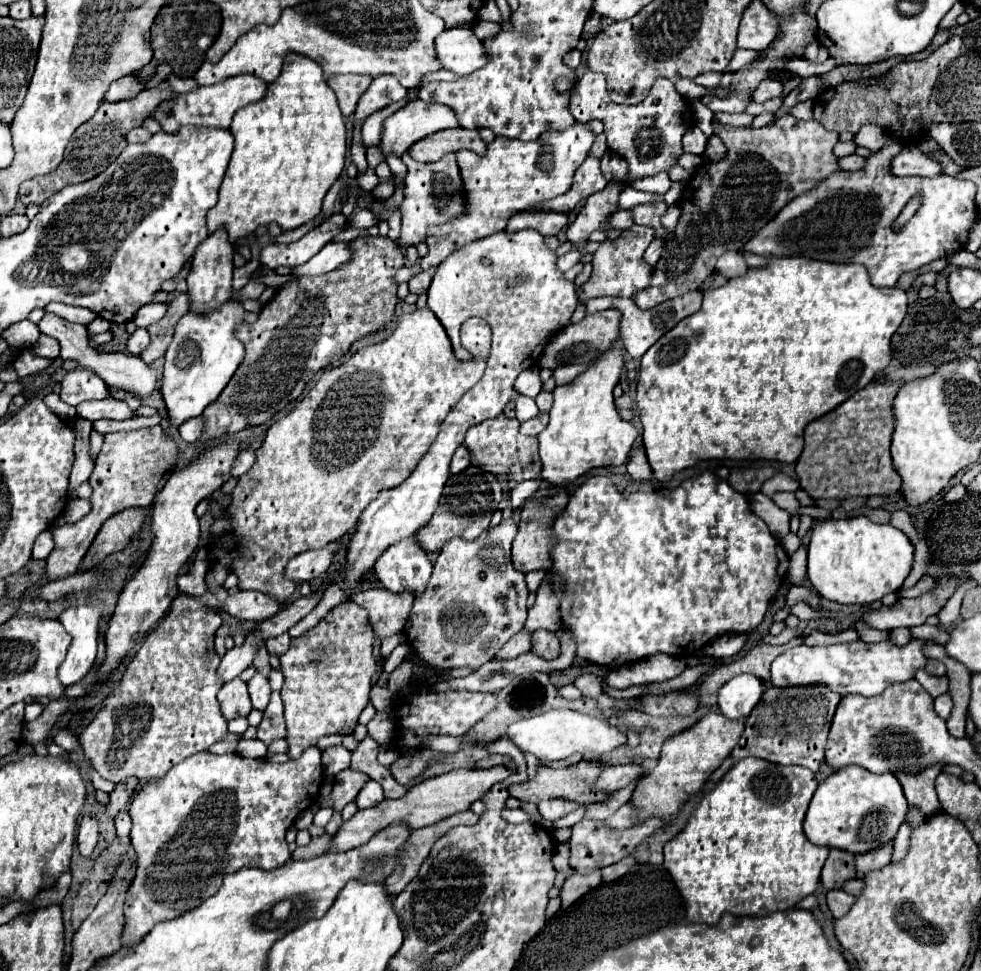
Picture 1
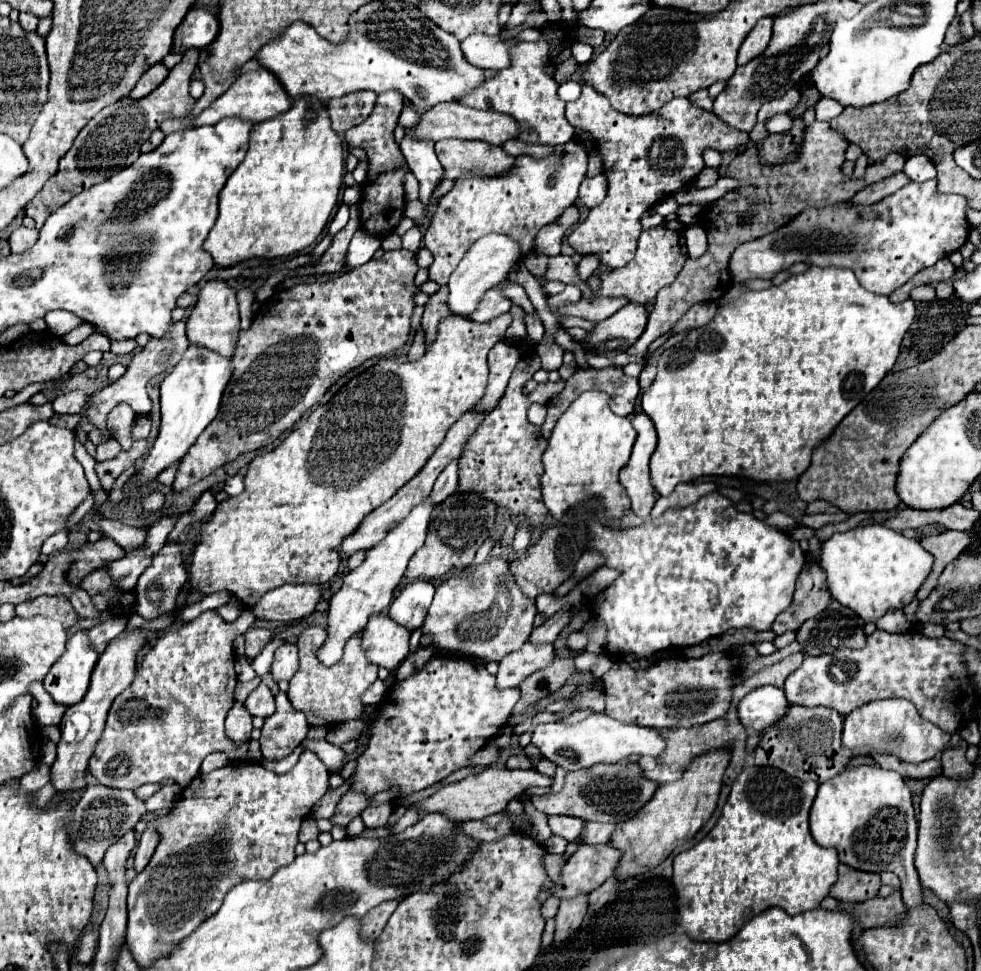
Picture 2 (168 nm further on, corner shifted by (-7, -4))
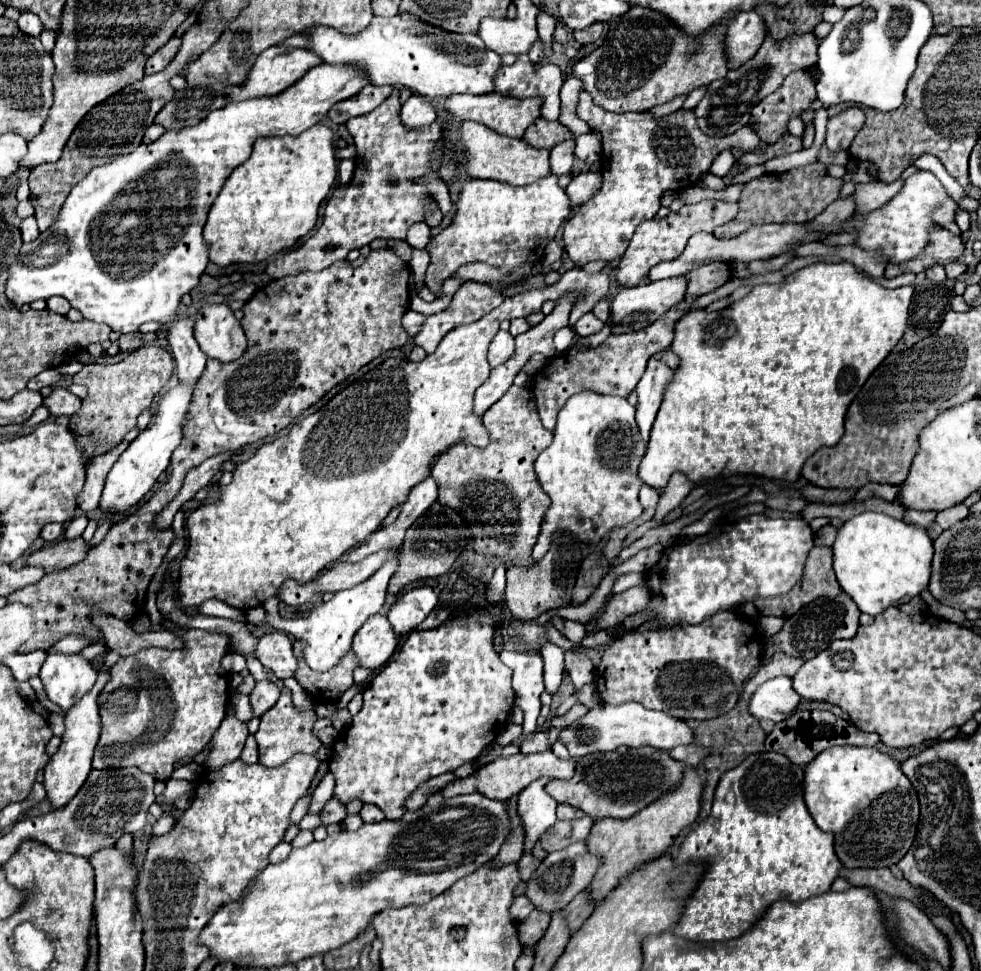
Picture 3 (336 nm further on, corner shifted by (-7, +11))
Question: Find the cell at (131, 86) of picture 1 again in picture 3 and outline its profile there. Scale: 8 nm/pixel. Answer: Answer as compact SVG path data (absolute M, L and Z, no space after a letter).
M171 38L163 48L159 48L149 60L147 60L147 68L145 72L147 74L157 74L161 72L163 68L169 66L169 62L175 58L175 54L179 52L179 46L181 46L181 38Z

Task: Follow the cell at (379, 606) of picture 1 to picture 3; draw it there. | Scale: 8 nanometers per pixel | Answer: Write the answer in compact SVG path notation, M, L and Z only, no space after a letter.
M381 614L371 616L353 638L353 654L359 660L361 668L379 670L395 654L399 638L391 632L389 620Z

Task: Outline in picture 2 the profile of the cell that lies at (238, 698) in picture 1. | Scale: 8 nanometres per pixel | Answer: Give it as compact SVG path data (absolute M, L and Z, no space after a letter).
M239 701L233 703L227 719L225 719L225 729L227 737L235 743L243 743L251 739L251 729L253 729L253 715L247 711L247 707Z

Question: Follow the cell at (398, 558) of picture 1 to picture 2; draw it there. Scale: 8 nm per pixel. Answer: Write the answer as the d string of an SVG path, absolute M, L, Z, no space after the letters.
M413 579L407 581L401 589L401 593L393 599L389 607L391 619L395 619L399 625L407 629L419 629L425 621L427 609L433 601L433 581L431 579Z

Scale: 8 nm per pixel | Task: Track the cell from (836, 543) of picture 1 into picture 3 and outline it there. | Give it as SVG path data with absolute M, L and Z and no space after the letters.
M861 512L851 520L847 520L839 528L837 540L833 544L833 568L837 580L843 592L849 594L853 602L859 606L859 610L869 616L879 616L889 606L901 606L903 602L921 594L929 586L931 558L933 558L933 542L925 528L915 524L905 524L903 520L879 512Z

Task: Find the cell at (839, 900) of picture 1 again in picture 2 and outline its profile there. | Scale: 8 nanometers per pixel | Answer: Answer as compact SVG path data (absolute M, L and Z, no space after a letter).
M895 887L895 891L885 899L867 899L863 903L853 905L853 917L863 929L877 927L887 919L895 919L895 915L903 915L903 911L905 911L905 905L901 901L899 887Z

